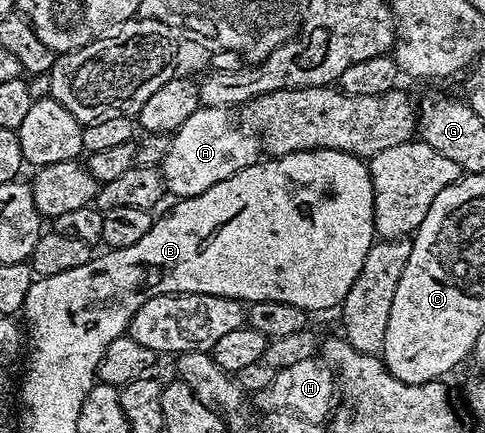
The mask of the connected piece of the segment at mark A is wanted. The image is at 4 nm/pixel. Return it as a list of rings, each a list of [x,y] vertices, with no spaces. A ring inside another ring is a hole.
[[[200,105],[192,113],[192,116],[179,127],[179,130],[171,135],[171,144],[161,164],[163,181],[166,190],[170,194],[172,191],[175,197],[179,199],[188,199],[194,195],[200,195],[205,193],[205,189],[233,177],[241,169],[260,162],[261,144],[258,138],[250,130],[244,129],[242,126],[239,128],[227,115],[230,114],[226,107],[205,107]]]

